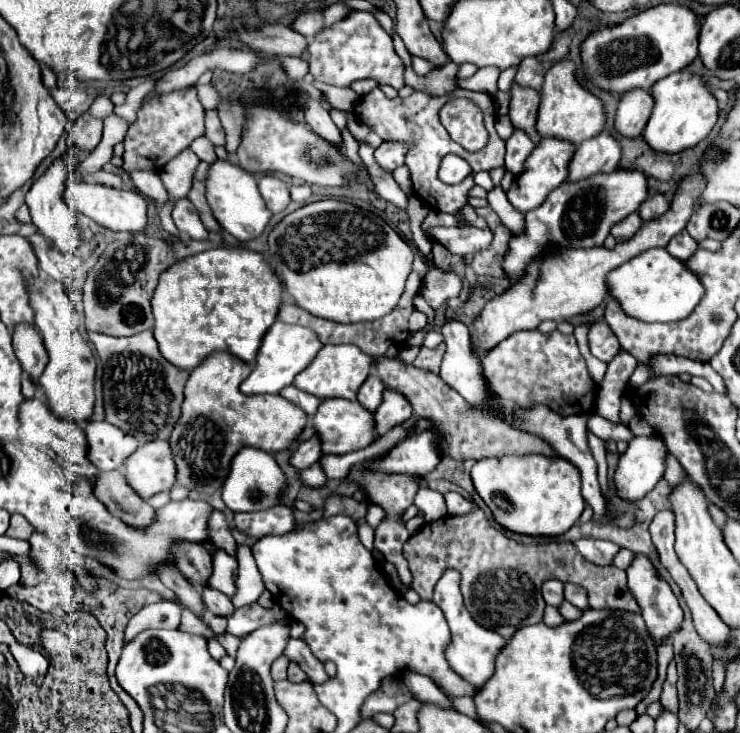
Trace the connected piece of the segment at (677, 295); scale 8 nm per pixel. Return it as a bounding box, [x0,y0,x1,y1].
[607,247,705,323]

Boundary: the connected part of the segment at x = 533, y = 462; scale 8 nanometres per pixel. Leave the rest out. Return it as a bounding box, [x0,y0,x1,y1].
[471,453,585,535]

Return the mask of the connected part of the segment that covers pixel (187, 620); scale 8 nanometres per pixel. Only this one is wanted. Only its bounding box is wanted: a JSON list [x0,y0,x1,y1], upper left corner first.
[179,608,215,639]

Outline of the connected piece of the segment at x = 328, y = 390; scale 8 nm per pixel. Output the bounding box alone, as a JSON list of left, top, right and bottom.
[293,345,373,401]

